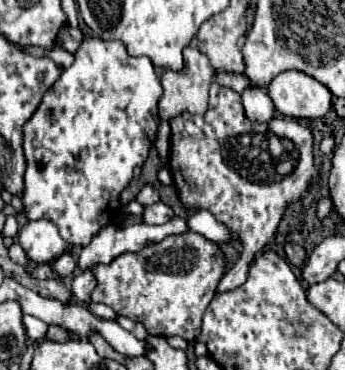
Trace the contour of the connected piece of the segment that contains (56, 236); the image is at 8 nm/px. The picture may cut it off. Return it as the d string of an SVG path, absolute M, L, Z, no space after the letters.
M49 220L27 222L17 236L17 242L25 250L27 258L37 264L51 262L67 252L69 244L61 238L57 226Z

